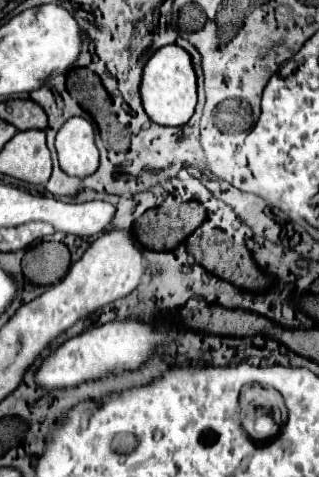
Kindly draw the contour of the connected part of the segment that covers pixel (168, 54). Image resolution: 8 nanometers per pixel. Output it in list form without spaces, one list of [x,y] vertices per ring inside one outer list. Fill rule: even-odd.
[[[165,45],[155,51],[143,69],[141,81],[141,99],[147,115],[161,125],[177,127],[185,125],[197,105],[197,77],[193,71],[191,55],[179,45]]]

